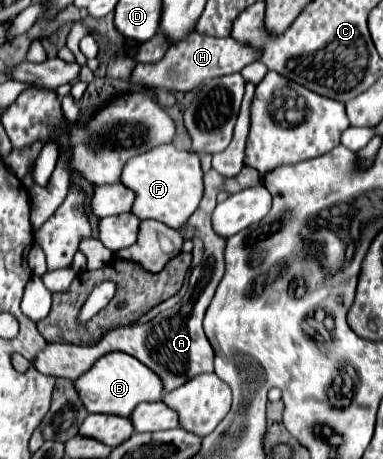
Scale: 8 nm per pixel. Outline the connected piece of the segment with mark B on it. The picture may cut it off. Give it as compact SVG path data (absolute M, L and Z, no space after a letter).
M121 351L103 355L85 375L81 375L77 379L77 391L89 413L113 413L121 417L129 417L143 401L159 401L165 393L163 381L157 377L157 373Z

